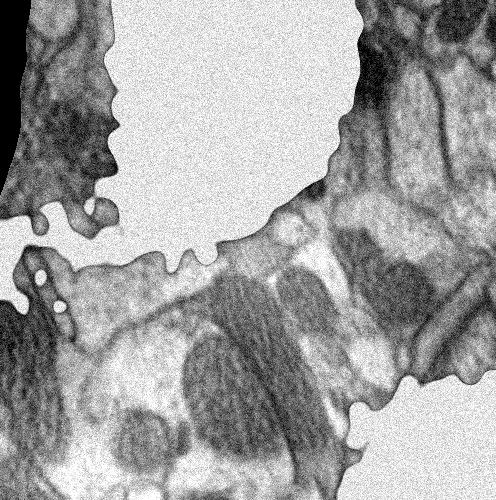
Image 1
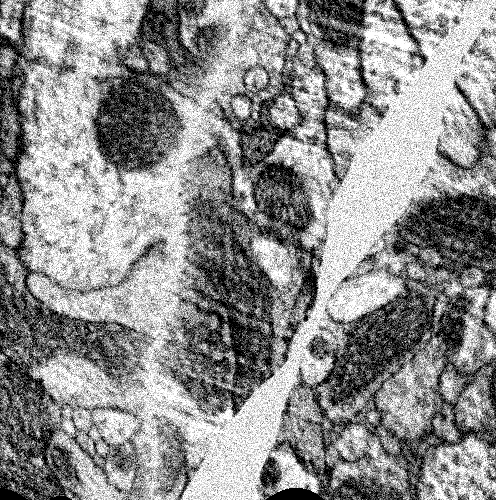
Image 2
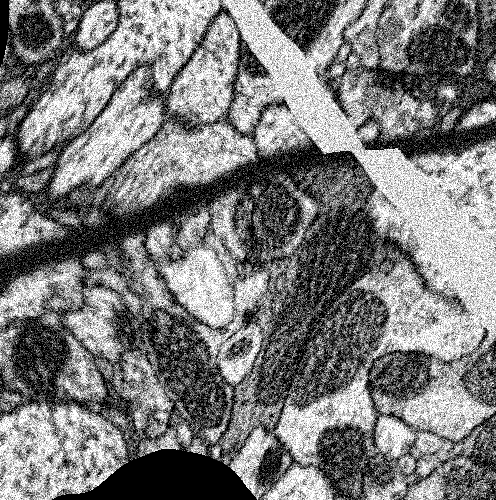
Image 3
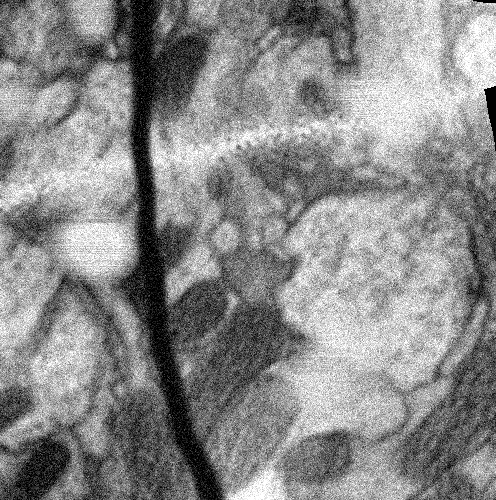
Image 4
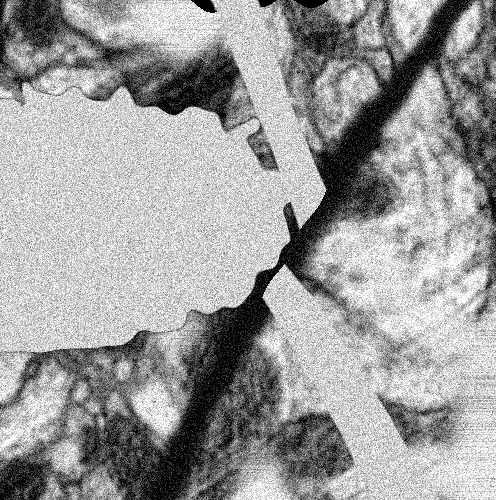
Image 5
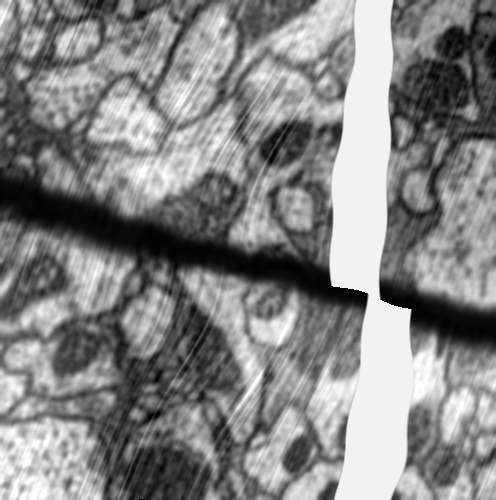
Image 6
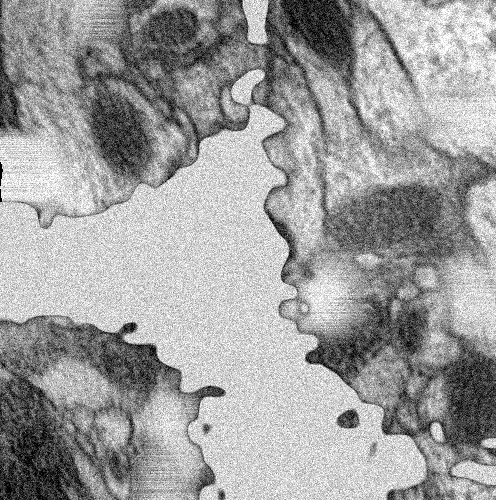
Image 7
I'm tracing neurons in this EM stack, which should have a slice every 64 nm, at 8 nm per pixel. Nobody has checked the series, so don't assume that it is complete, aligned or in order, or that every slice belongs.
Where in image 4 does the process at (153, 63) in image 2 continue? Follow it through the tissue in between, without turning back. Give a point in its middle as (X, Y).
(352, 150)

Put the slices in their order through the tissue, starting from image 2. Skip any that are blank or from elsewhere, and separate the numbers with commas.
2, 7, 5, 3, 4, 1, 6

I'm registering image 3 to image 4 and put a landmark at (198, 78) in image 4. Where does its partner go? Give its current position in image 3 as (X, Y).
(331, 18)

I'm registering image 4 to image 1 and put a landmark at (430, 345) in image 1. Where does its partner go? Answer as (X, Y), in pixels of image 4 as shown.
(126, 320)

